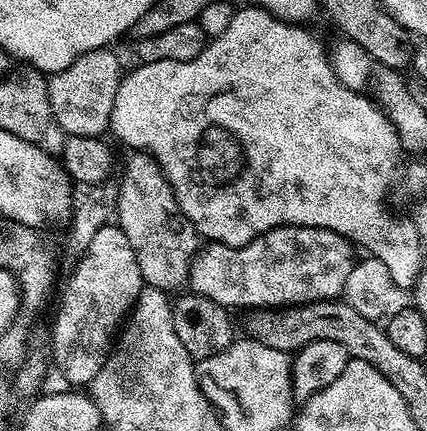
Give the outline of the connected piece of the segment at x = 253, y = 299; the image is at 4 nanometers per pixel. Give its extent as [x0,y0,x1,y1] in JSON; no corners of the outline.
[186,234,353,309]

